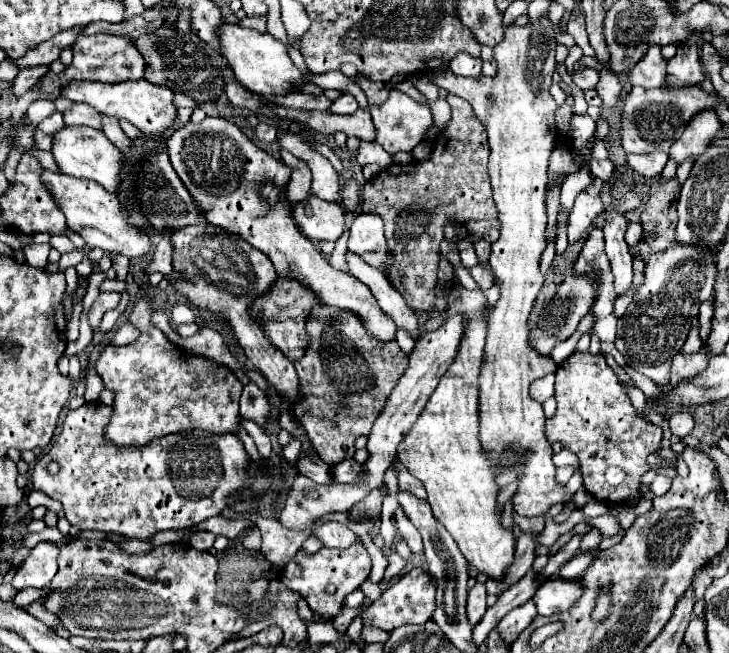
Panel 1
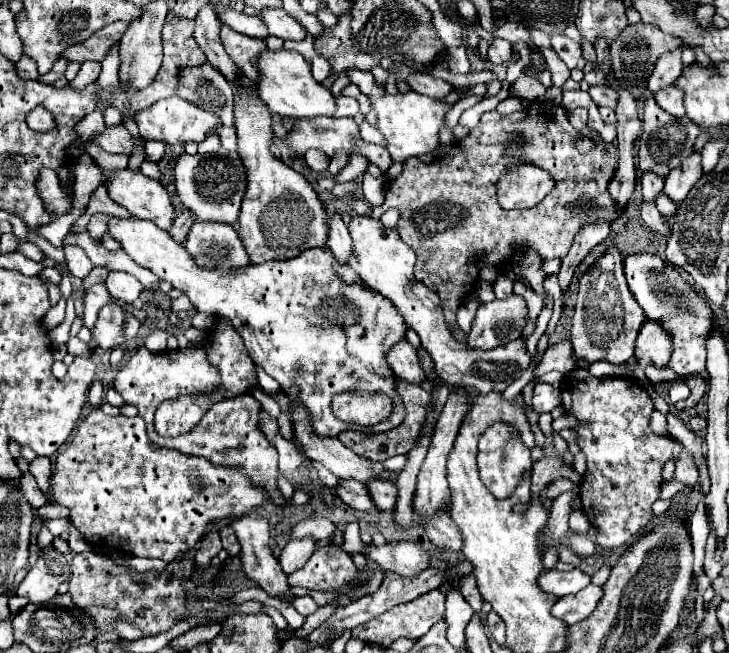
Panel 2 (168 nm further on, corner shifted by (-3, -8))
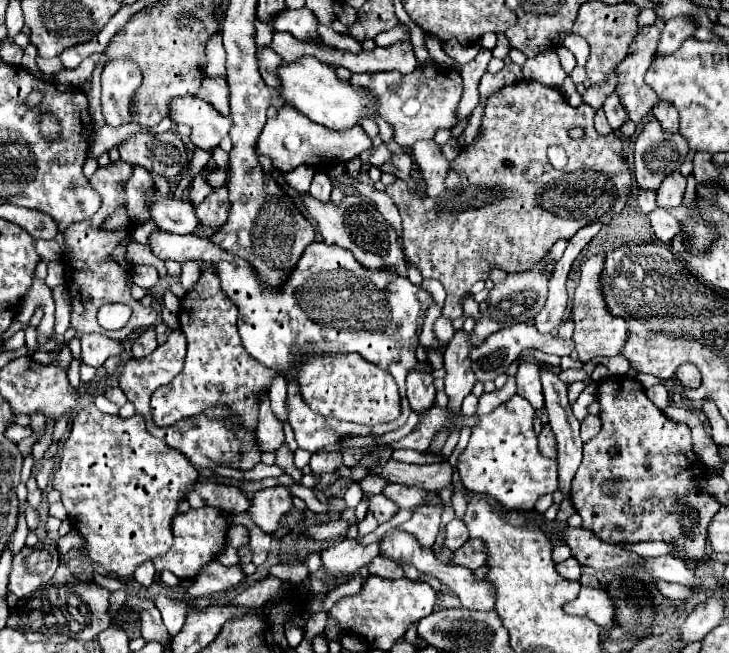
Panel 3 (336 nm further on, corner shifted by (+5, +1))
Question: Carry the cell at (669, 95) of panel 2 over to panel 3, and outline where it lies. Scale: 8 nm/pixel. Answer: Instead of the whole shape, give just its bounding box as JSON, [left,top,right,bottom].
[653,102,679,132]

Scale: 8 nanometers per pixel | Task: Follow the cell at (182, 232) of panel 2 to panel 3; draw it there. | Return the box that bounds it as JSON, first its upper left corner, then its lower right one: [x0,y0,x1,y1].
[189,174,213,206]

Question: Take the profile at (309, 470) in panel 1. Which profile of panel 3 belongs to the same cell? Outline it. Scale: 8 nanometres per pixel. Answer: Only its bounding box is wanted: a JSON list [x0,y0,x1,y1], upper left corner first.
[369,494,399,524]

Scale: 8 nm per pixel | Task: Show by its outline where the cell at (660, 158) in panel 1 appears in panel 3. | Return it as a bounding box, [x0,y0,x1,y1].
[637,190,657,214]

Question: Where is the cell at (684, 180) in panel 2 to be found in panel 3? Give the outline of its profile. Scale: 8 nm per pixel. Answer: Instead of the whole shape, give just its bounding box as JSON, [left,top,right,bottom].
[657,172,685,208]

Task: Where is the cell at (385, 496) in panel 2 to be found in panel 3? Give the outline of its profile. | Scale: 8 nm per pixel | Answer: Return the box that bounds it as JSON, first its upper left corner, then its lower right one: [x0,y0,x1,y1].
[383,484,431,508]

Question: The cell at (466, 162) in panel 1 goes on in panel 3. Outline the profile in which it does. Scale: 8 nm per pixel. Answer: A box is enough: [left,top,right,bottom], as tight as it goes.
[385,80,633,320]

